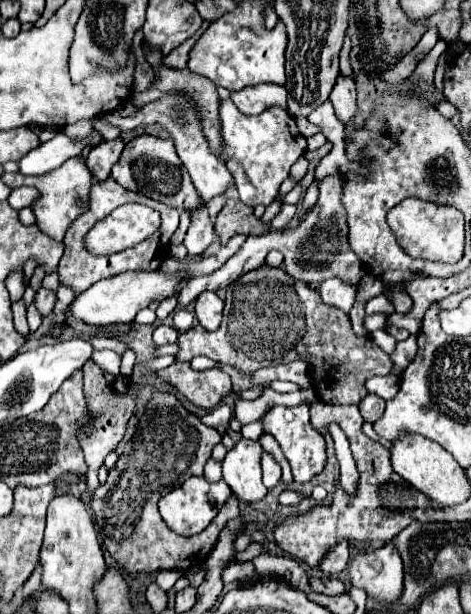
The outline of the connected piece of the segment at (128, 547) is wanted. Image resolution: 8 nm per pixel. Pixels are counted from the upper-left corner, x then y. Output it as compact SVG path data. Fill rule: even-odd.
M155 394L147 406L147 412L139 420L135 436L125 444L125 452L119 456L115 468L109 470L109 478L105 486L99 486L93 492L91 508L95 514L95 526L101 536L101 542L109 550L109 554L117 560L119 568L125 572L159 572L159 570L179 570L187 572L193 566L203 566L209 550L213 548L213 542L217 540L217 534L221 532L223 524L231 518L239 516L237 498L231 496L225 506L219 510L219 514L213 518L211 526L207 526L201 534L193 538L185 538L169 530L157 510L157 502L167 488L175 488L177 484L185 482L191 476L203 476L203 468L207 460L211 458L211 450L221 442L221 434L215 428L205 426L195 414L183 408L183 404L173 394Z

